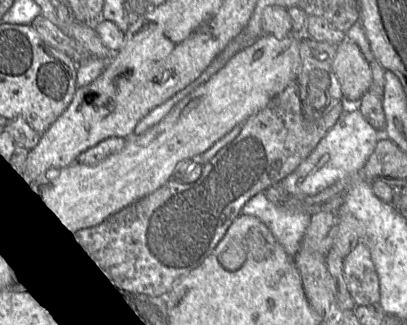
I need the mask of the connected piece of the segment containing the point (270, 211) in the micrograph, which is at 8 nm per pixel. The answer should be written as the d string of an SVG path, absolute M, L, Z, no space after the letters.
M264 192L248 200L241 212L260 219L286 253L294 259L303 244L308 225L306 216L300 214L295 208L273 203Z

